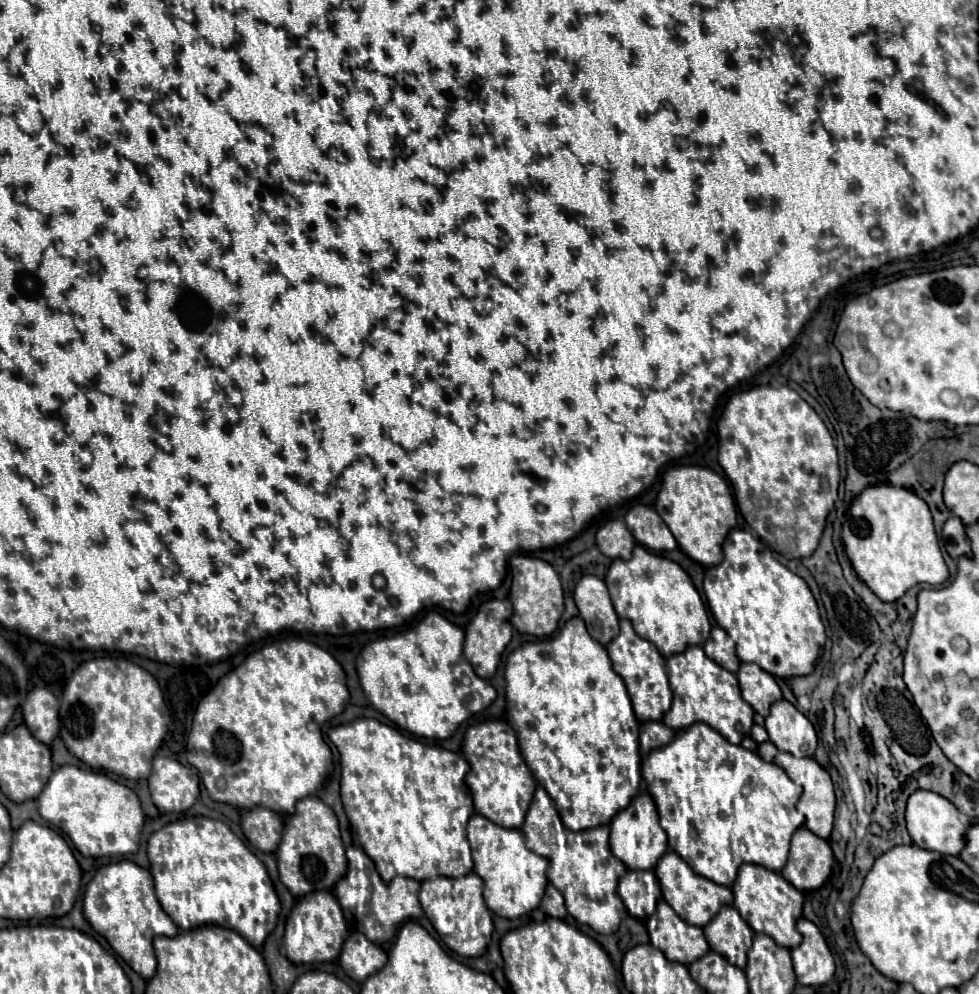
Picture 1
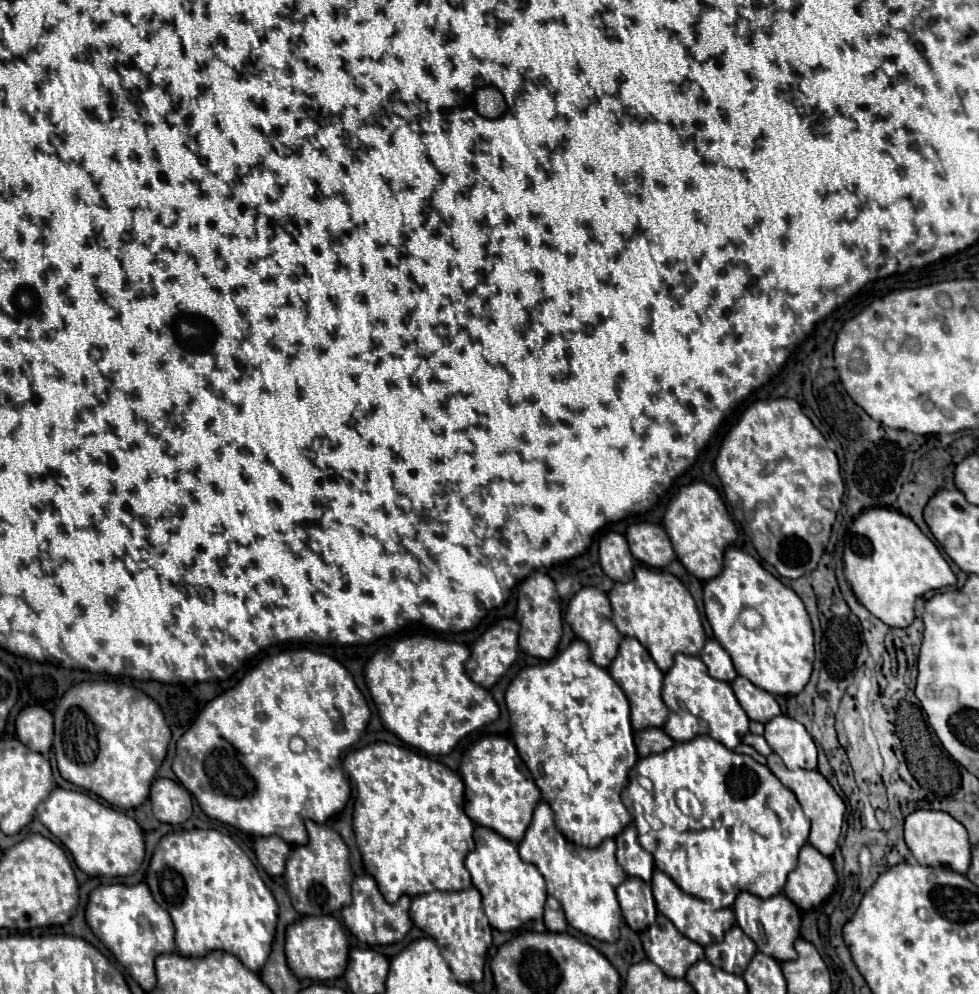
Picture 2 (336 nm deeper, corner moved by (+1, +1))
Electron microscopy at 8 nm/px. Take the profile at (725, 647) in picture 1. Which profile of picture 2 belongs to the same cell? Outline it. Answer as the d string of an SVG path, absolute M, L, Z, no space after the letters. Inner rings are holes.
M708 640L706 646L700 652L700 660L706 664L708 674L716 680L722 682L732 682L738 674L734 670L732 658L728 656L728 652L716 642L716 640Z

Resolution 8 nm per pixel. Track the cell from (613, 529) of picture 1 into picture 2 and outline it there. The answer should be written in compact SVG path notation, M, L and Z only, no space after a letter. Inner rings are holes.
M608 532L600 540L600 566L614 582L628 582L634 576L634 560L628 542L618 532Z

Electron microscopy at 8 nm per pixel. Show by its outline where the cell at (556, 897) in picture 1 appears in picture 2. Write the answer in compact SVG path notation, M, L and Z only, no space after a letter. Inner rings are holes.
M548 896L544 908L544 924L550 932L566 932L566 916L556 898Z

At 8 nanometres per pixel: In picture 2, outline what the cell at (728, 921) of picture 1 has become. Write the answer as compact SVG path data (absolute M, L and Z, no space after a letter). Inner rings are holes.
M732 926L720 944L708 944L704 952L706 960L712 966L740 976L752 960L752 956L756 954L756 944L752 944L752 940L744 936L744 932L740 932L738 926Z

